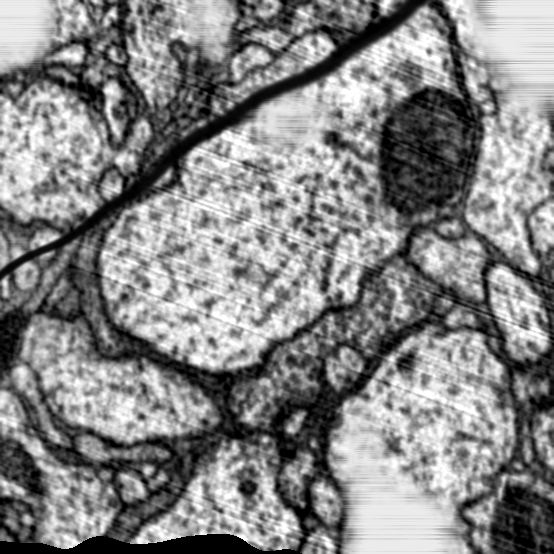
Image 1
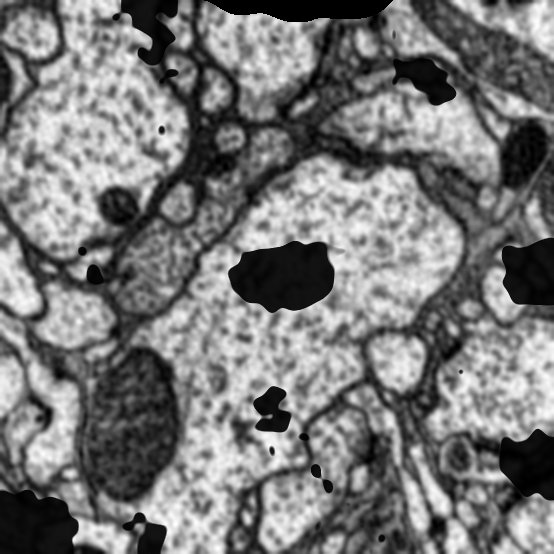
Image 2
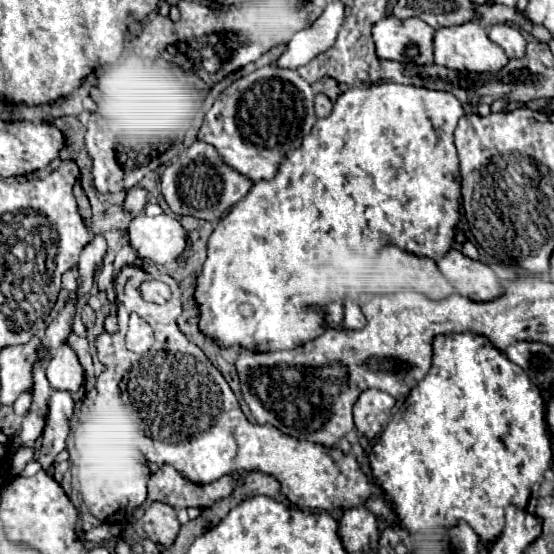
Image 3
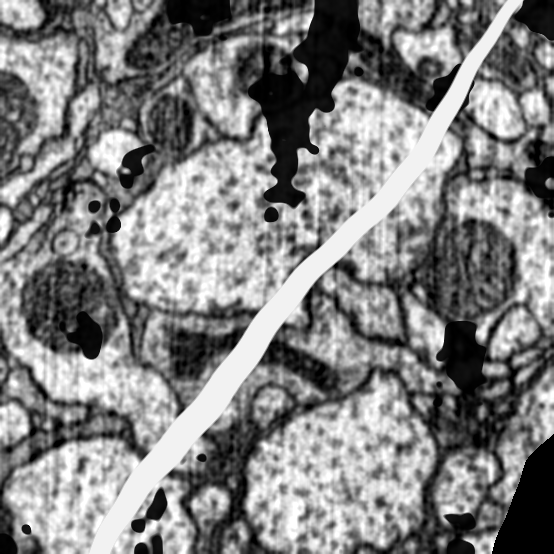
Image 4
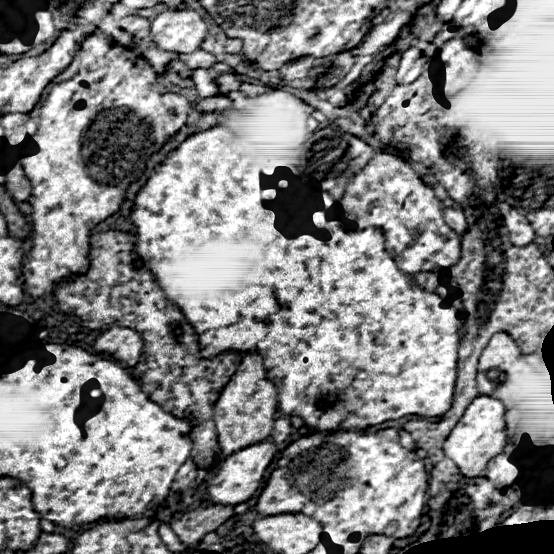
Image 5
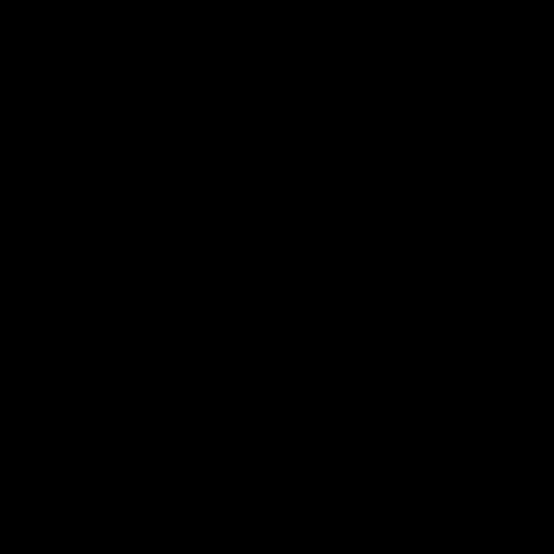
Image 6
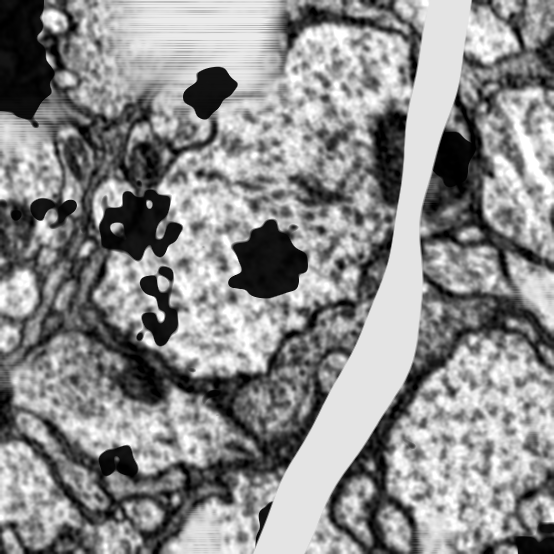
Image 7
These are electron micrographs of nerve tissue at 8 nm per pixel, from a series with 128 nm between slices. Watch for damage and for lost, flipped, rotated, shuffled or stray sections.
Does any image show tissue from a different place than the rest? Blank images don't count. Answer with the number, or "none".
none

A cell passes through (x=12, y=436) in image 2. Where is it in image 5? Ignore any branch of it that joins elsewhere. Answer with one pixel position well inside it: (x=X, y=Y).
(x=374, y=547)

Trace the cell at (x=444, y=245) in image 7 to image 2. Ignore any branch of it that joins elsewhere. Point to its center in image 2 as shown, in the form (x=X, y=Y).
(x=74, y=318)

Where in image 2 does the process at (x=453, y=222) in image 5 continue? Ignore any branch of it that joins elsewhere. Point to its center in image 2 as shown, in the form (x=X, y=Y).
(x=359, y=474)

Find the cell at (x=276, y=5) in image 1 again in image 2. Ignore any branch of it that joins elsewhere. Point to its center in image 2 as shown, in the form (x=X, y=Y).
(x=332, y=543)

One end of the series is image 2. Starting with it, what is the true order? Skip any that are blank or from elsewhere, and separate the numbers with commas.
2, 1, 7, 5, 4, 3

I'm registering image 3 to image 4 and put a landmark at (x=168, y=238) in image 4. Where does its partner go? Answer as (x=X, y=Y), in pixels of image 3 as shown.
(x=231, y=298)

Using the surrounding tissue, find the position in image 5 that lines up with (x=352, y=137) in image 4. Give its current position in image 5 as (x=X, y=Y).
(x=393, y=331)

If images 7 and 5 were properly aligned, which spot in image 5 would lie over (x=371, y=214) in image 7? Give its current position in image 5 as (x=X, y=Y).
(x=284, y=359)

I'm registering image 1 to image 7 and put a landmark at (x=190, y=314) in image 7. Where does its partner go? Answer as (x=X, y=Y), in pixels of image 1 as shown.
(x=206, y=287)

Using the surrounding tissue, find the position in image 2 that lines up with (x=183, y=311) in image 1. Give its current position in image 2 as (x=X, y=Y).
(x=344, y=226)

